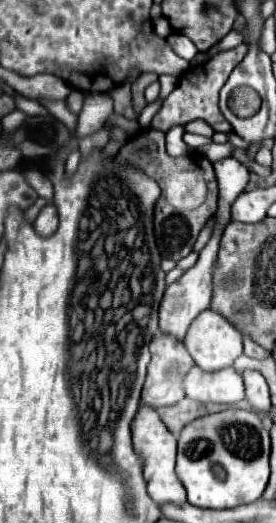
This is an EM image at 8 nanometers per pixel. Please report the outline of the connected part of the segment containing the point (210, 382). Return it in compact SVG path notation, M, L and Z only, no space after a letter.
M192 367L184 377L184 393L186 397L200 403L238 403L244 399L242 375L232 367L206 373L200 367Z

